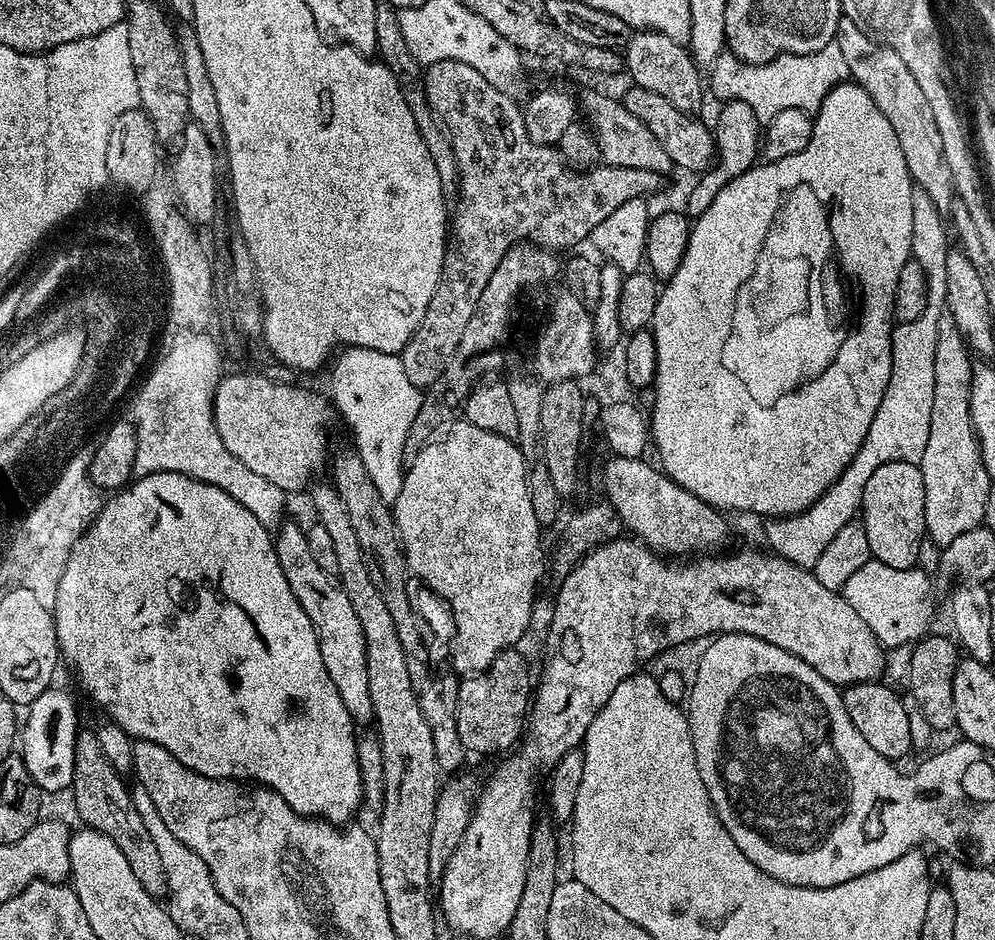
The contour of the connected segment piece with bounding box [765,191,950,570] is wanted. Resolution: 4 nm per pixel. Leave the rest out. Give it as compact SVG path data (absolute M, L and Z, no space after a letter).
M917 191L912 197L912 254L911 259L922 266L928 283L928 305L926 310L918 318L897 323L892 330L892 369L890 370L890 382L886 386L886 394L882 394L882 402L874 414L874 422L870 422L870 430L866 430L866 438L854 454L854 458L846 466L846 470L840 477L809 506L805 512L797 512L795 516L782 516L769 519L765 526L766 544L775 555L789 560L791 564L797 564L800 568L815 569L818 558L822 556L822 550L830 544L834 534L857 519L861 511L860 503L866 490L866 482L870 482L870 474L878 470L878 466L886 466L886 462L898 462L905 460L911 464L919 464L922 454L926 450L926 438L930 438L930 410L934 410L934 354L938 346L938 326L945 307L946 298L946 258L950 246L947 246L948 238L944 234L944 228L940 222L942 213L936 209L932 199L926 192Z

